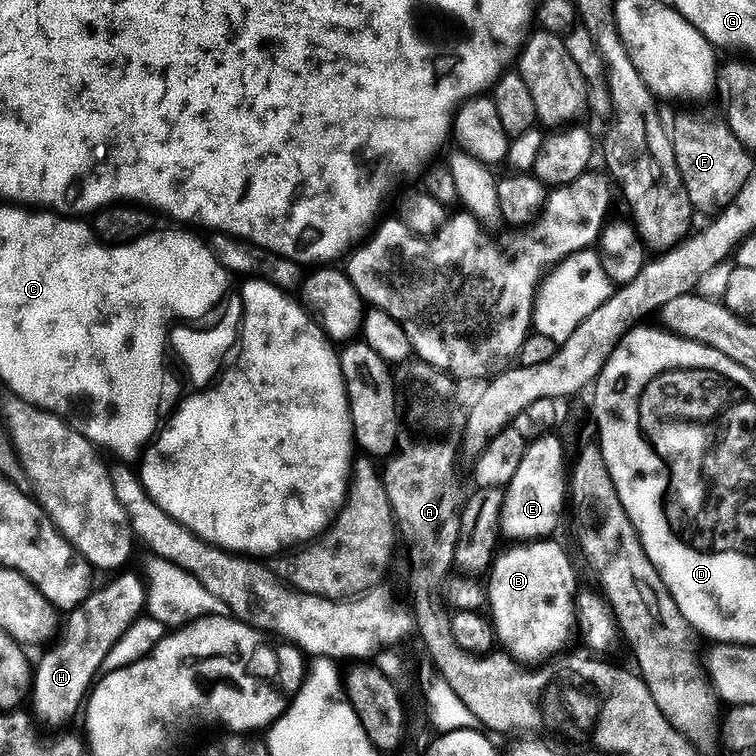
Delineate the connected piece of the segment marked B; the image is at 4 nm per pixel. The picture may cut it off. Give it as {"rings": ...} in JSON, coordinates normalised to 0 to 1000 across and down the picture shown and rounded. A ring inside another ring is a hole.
{"rings":[[[716,712],[713,714],[701,714],[697,717],[683,717],[668,728],[657,729],[649,751],[644,753],[643,763],[643,799],[648,806],[651,803],[649,819],[653,821],[653,841],[657,848],[661,847],[664,851],[665,861],[671,862],[672,866],[683,869],[689,876],[718,876],[726,870],[734,869],[737,864],[742,861],[741,857],[751,847],[751,820],[754,825],[754,816],[759,810],[759,795],[762,784],[765,782],[765,774],[762,774],[762,757],[757,753],[757,741],[751,737],[751,730],[745,725],[743,721],[735,716],[735,712]]]}

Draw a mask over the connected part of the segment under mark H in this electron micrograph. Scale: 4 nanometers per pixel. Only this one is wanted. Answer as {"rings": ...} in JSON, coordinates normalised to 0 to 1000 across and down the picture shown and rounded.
{"rings":[[[160,755],[144,772],[123,776],[115,791],[83,816],[70,857],[60,856],[53,874],[46,874],[40,894],[40,926],[49,954],[85,958],[101,940],[107,940],[114,922],[128,898],[135,870],[146,865],[146,854],[167,839],[177,821],[187,819],[196,796],[196,774],[184,755]]]}

